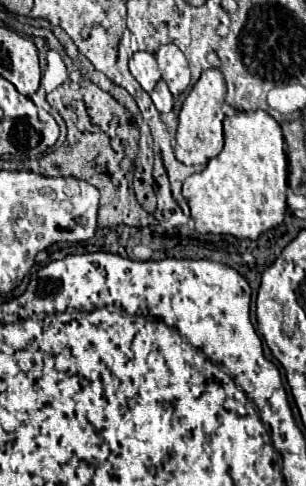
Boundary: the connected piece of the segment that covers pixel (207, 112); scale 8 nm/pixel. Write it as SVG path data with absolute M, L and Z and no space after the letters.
M215 68L205 70L179 112L179 128L177 128L177 144L175 144L175 158L179 162L201 166L221 152L224 145L222 122L225 118L222 106L225 104L226 96L227 88L223 74Z

